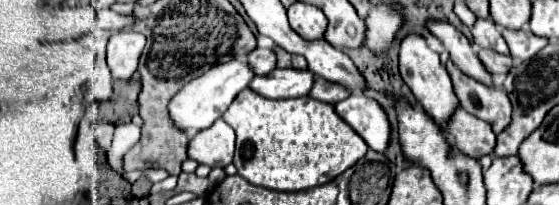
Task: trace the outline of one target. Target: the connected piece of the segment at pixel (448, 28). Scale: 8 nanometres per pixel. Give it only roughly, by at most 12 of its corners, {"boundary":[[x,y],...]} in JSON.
{"boundary":[[429,22],[451,54],[471,78],[495,86],[471,42],[449,22]]}

